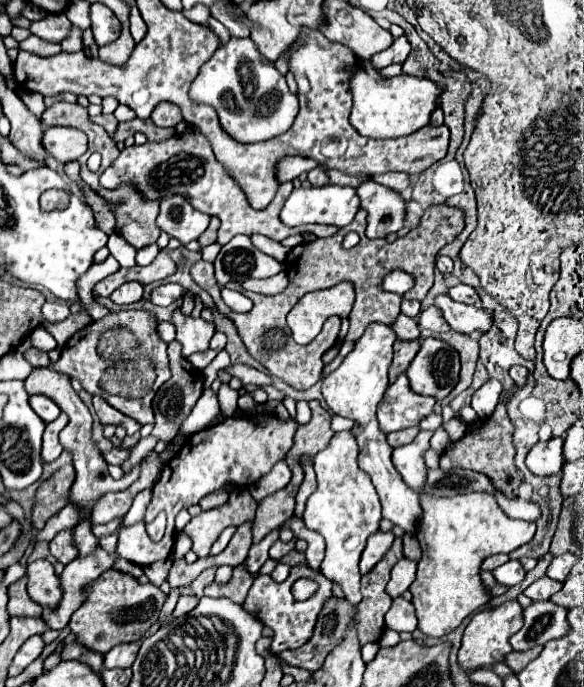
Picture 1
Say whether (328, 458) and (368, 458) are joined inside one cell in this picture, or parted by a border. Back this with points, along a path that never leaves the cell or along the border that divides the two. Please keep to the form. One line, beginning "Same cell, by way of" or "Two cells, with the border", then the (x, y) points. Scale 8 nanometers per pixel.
Two cells, with the border (352, 431), (359, 448), (357, 459), (359, 467), (370, 475), (374, 483), (374, 488), (376, 488), (381, 502), (383, 519)

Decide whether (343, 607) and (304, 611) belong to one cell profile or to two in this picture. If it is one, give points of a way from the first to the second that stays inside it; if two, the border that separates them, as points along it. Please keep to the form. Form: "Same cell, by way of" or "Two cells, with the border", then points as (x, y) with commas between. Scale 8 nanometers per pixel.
Two cells, with the border (277, 656), (278, 652), (284, 652), (286, 650), (297, 650), (298, 648), (305, 646), (311, 640), (320, 612), (322, 611), (324, 604), (333, 595)

